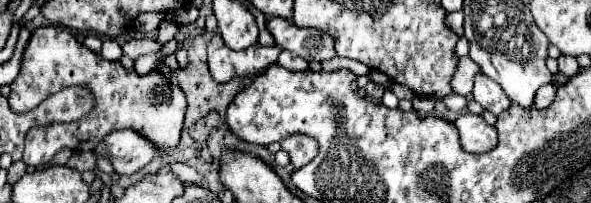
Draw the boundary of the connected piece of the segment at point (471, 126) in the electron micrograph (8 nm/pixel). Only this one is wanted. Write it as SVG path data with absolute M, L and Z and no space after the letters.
M462 113L454 121L460 131L460 145L466 153L488 153L498 143L498 133L492 125L488 125L482 117L472 113Z

